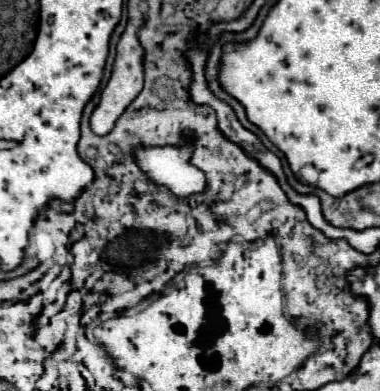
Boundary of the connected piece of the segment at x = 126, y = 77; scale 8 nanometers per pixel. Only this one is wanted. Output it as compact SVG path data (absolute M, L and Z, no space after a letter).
M121 54L115 56L111 80L107 82L105 90L101 92L101 102L91 116L91 130L97 136L107 136L119 116L127 110L127 106L137 98L143 88L143 72L137 60L121 60Z

